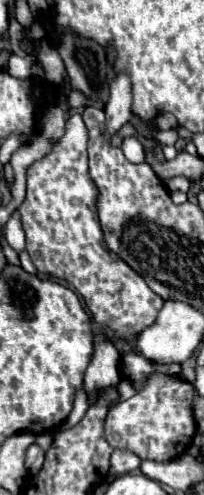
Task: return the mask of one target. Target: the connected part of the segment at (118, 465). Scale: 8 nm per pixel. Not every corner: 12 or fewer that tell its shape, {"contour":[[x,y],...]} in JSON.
{"contour":[[116,449],[110,459],[110,475],[136,471],[140,459]]}

